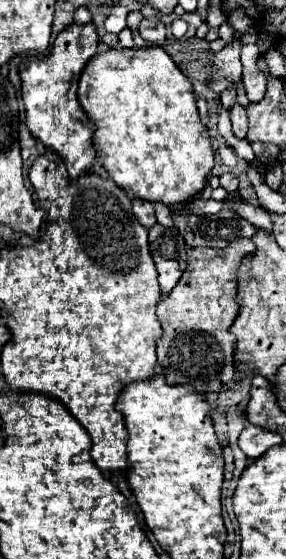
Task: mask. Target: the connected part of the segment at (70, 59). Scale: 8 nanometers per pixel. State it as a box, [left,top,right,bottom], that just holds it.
[20,24,98,182]

